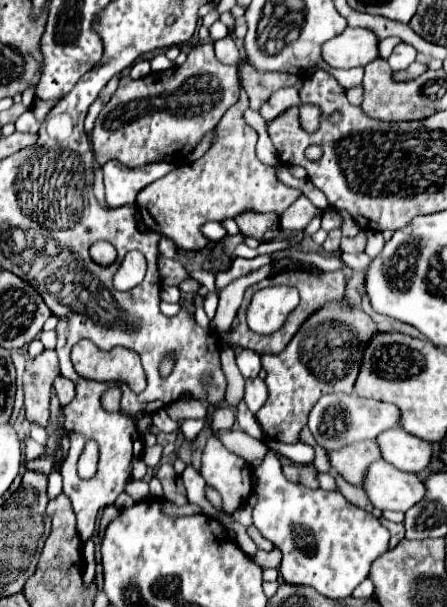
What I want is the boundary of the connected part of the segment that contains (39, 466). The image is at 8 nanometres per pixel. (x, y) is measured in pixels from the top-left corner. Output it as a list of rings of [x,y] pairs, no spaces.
[[[47,454],[47,456],[43,456],[43,458],[37,458],[37,460],[27,460],[25,462],[25,466],[27,466],[27,470],[33,470],[33,472],[41,472],[41,474],[49,474],[51,472],[51,468],[53,468],[53,458],[51,458],[51,454]]]

